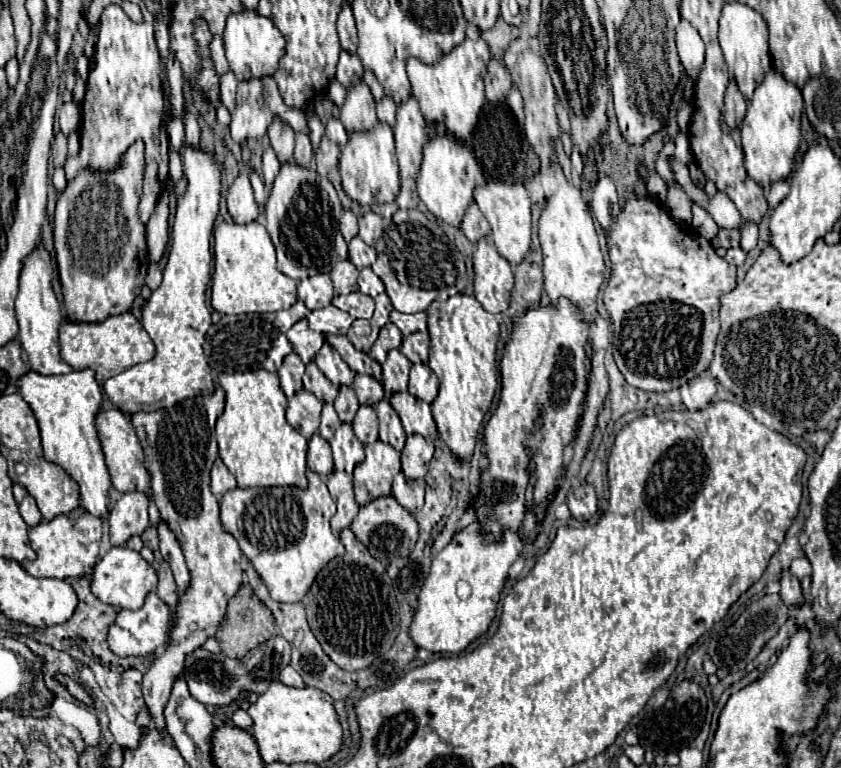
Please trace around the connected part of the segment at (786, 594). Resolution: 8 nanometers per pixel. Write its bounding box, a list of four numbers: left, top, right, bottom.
[780,570,804,606]

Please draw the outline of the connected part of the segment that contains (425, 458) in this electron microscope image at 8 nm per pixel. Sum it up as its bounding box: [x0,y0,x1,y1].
[402,434,434,480]

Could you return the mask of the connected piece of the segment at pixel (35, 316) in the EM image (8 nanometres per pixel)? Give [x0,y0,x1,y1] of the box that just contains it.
[16,242,72,374]

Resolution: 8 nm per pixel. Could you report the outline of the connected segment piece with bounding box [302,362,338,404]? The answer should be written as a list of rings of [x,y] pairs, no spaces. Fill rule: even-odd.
[[[314,362],[306,364],[306,371],[303,376],[303,388],[312,392],[318,400],[322,402],[334,402],[336,394],[338,394],[338,388],[316,368]]]

